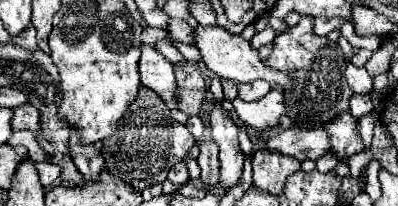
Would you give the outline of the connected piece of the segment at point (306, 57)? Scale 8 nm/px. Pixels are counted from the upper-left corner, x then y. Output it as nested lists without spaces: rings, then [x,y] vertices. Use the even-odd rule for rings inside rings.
[[[302,16],[300,24],[282,32],[274,40],[272,54],[264,60],[268,68],[286,72],[290,76],[290,86],[276,86],[282,90],[286,98],[286,114],[290,118],[306,118],[308,124],[326,124],[334,120],[338,114],[348,110],[348,100],[352,96],[352,90],[346,84],[344,70],[344,52],[338,52],[338,44],[330,42],[326,36],[314,36],[312,32],[314,18]]]

